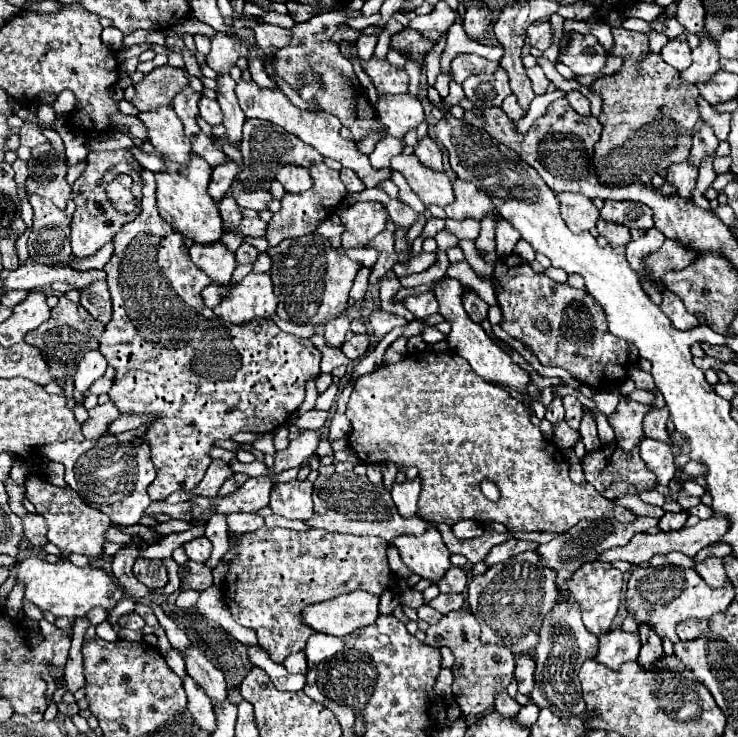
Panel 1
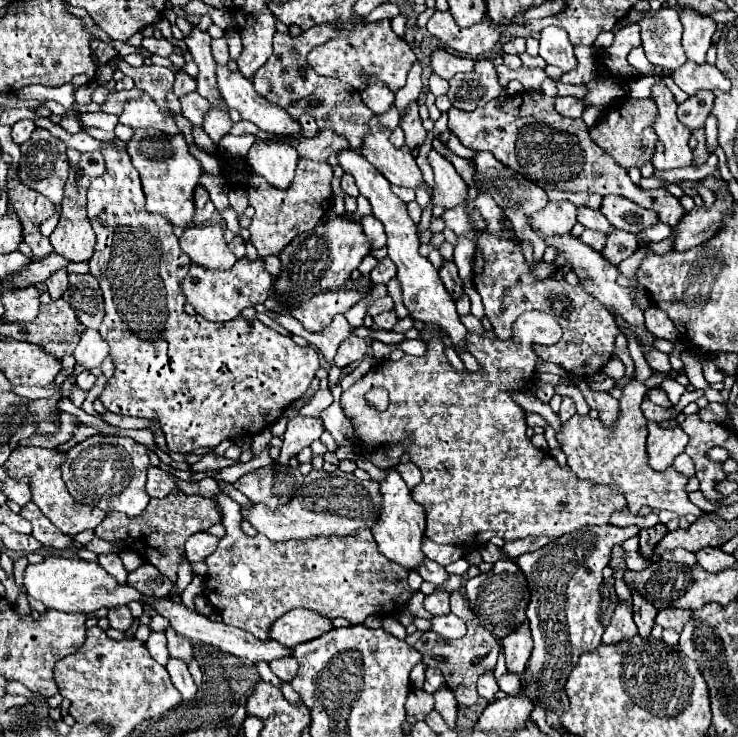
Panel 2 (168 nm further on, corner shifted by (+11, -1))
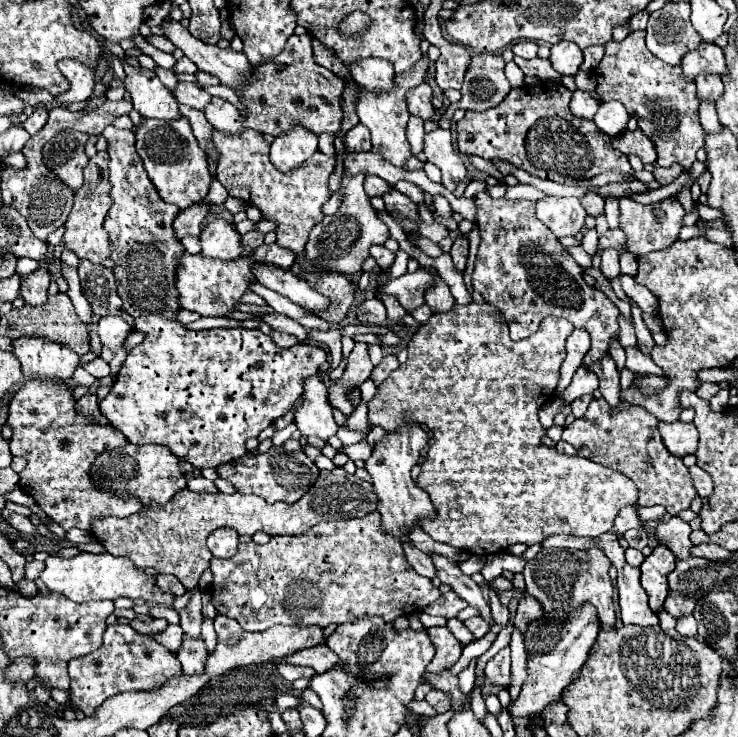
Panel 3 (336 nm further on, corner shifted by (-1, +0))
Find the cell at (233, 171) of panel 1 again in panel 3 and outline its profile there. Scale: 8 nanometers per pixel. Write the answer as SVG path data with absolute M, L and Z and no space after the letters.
M196 204L192 208L184 208L184 212L180 212L174 220L174 232L176 232L176 240L182 240L184 236L192 234L198 236L200 234L200 224L202 220L208 216L208 208L210 204Z

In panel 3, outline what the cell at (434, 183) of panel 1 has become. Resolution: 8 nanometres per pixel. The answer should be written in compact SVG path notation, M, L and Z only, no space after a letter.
M422 58L412 66L408 72L396 74L394 88L390 92L366 92L364 88L358 90L358 100L356 100L356 114L364 126L370 128L372 132L372 152L384 156L390 164L394 166L404 166L404 162L412 156L410 154L410 144L406 140L406 122L410 118L410 112L406 108L406 92L410 88L416 88L422 80L426 80L428 72L432 68L432 62L428 58Z

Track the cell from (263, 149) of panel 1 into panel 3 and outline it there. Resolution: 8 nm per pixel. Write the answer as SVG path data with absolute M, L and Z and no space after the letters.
M358 124L356 128L352 128L346 136L344 136L344 144L348 152L368 152L372 148L370 142L370 132L366 126Z

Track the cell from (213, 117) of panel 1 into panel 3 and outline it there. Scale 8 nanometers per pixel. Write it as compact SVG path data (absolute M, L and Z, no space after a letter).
M178 82L176 88L172 90L172 96L176 98L178 104L186 104L186 106L192 106L196 110L204 110L206 104L210 102L210 94L206 90L202 90L200 86L190 84L190 82Z

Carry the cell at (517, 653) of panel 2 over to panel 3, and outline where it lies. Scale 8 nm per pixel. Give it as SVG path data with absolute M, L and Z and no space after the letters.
M528 592L524 594L524 598L518 604L518 612L516 612L516 628L520 632L526 632L528 622L540 618L544 614L542 604L538 604L538 600L534 600L534 596L528 596Z

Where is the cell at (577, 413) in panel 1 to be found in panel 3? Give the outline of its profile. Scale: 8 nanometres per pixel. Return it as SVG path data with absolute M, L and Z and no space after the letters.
M582 396L582 398L576 398L574 402L572 402L572 414L576 416L576 418L580 418L580 416L584 416L584 412L586 412L586 408L588 408L588 404L592 402L592 396Z

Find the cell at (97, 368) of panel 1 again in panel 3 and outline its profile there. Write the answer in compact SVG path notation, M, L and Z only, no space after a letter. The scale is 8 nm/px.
M104 316L98 322L98 334L100 334L102 346L114 352L120 348L120 344L126 340L130 332L132 332L132 326L120 316Z

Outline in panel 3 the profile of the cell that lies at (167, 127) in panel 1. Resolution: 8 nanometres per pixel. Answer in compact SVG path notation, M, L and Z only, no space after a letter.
M126 58L122 62L126 78L124 88L132 96L134 108L144 118L160 118L160 120L176 120L180 118L178 102L172 98L172 92L158 80L154 70L146 70L138 64L136 58Z

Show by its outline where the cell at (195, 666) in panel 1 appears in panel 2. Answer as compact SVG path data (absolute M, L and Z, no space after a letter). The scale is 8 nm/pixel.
M172 627L166 629L166 637L168 637L168 651L170 651L170 657L178 659L178 661L184 661L186 665L194 659L192 655L192 645L186 637L178 635Z

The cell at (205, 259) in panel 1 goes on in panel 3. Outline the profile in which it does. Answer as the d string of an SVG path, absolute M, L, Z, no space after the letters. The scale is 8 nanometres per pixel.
M222 218L208 222L200 234L202 256L220 258L220 260L236 260L242 254L238 232Z

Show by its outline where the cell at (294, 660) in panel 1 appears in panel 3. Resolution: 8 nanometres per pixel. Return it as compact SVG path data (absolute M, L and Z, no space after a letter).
M278 662L276 668L278 668L280 676L286 678L286 680L290 680L290 682L294 682L294 680L298 680L298 678L302 678L302 676L314 676L314 672L312 672L310 668L294 666L294 664L288 664L288 662Z

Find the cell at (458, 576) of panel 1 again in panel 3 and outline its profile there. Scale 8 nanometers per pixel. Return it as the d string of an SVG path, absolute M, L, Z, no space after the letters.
M404 544L404 556L408 558L408 564L420 574L420 576L426 576L426 578L434 578L436 576L436 568L430 560L430 556L422 550L418 550L416 546L412 544Z

